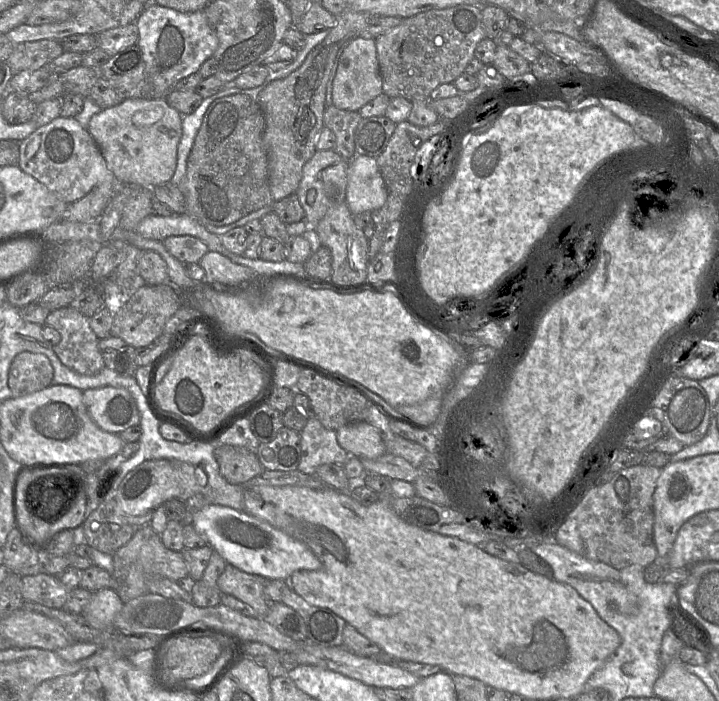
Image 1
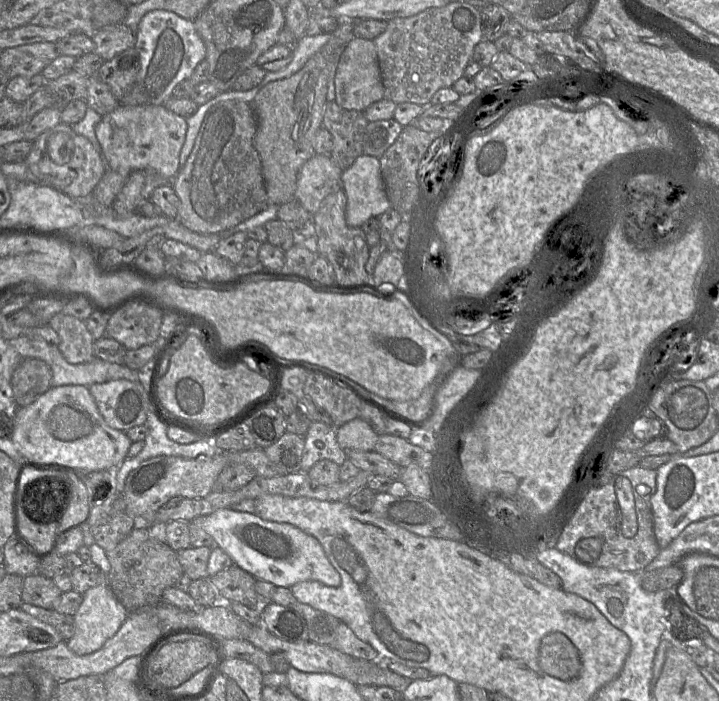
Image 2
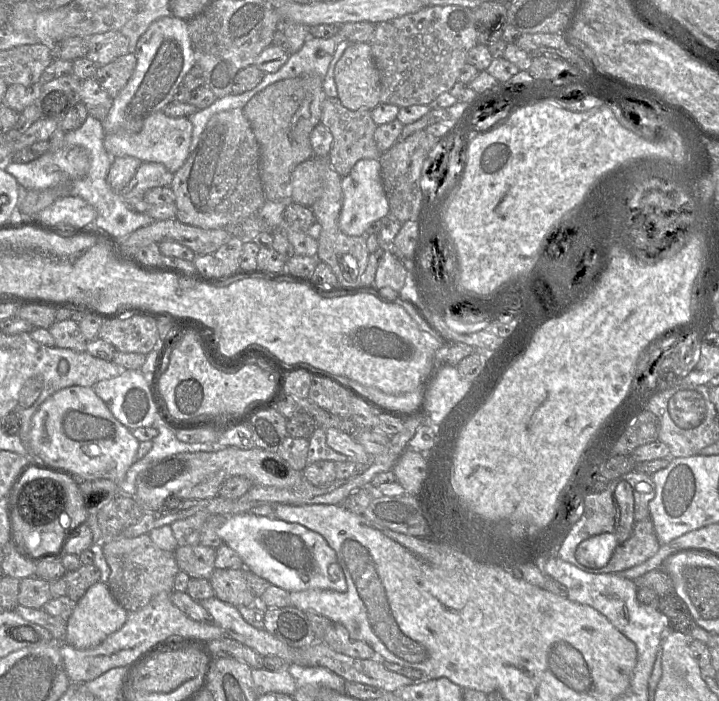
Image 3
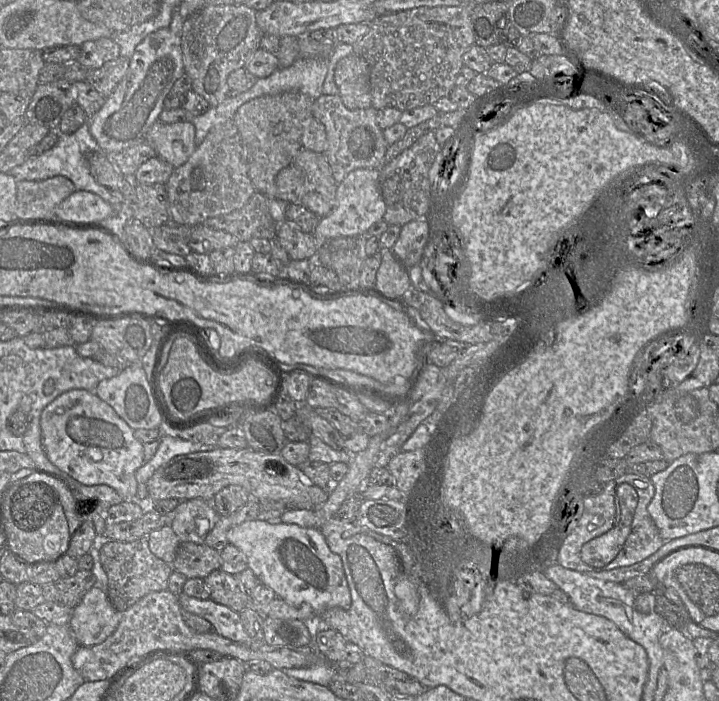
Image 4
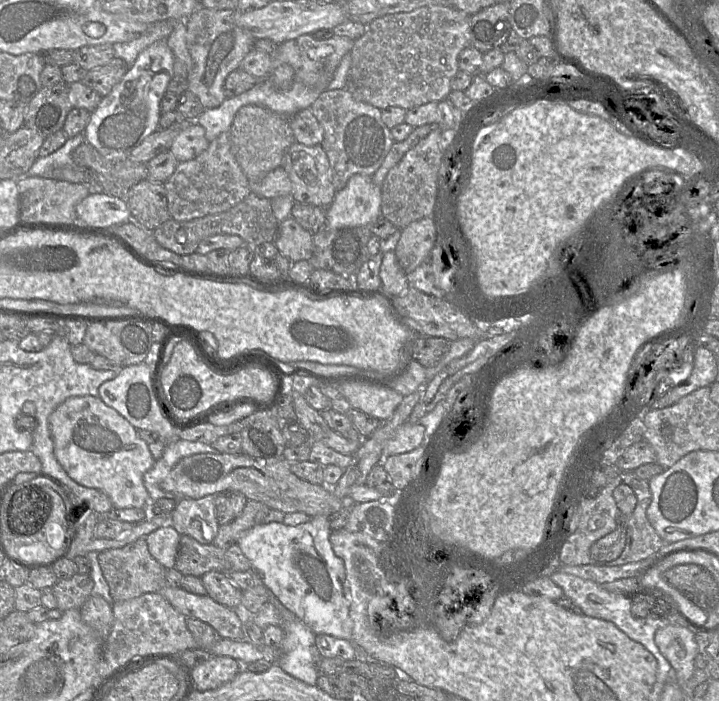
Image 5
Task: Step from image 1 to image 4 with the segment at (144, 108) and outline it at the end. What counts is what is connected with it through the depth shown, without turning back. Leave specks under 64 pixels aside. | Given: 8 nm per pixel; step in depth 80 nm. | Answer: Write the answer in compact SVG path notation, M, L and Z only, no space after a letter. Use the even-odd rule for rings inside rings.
M157 120L144 135L156 156L174 169L183 165L196 149L195 126L191 121L163 123Z

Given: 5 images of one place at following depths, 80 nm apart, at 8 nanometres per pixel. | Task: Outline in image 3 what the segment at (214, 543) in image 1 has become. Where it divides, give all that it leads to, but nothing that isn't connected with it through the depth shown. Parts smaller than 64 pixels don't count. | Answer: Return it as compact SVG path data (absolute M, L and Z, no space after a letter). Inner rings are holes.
M247 512L229 517L217 529L217 535L238 554L244 568L288 592L307 589L347 590L346 578L335 551L320 534L300 524Z

